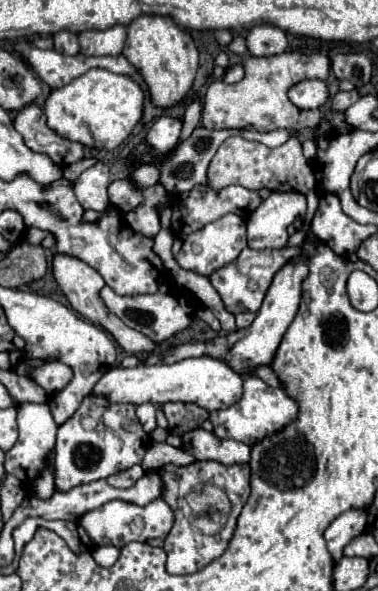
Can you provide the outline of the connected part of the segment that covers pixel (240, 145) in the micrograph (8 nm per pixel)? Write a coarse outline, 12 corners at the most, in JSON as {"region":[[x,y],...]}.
{"region":[[231,136],[209,186],[307,194],[317,186],[301,142],[267,148]]}

